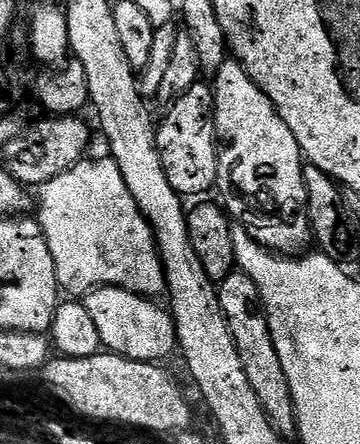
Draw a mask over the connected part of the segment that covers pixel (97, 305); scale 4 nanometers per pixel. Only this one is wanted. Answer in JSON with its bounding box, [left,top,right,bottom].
[83,285,177,363]

